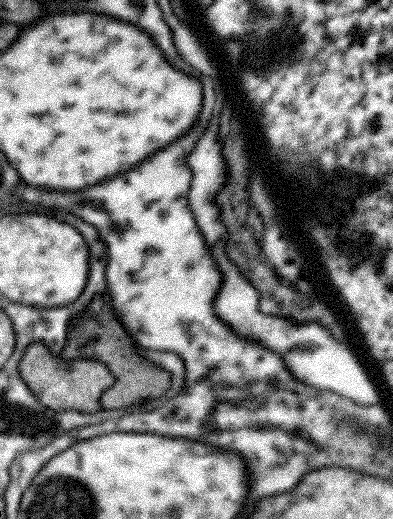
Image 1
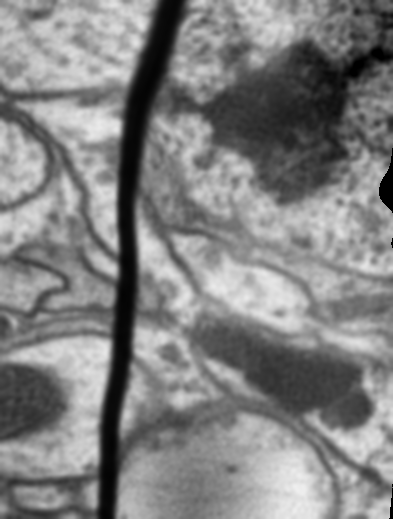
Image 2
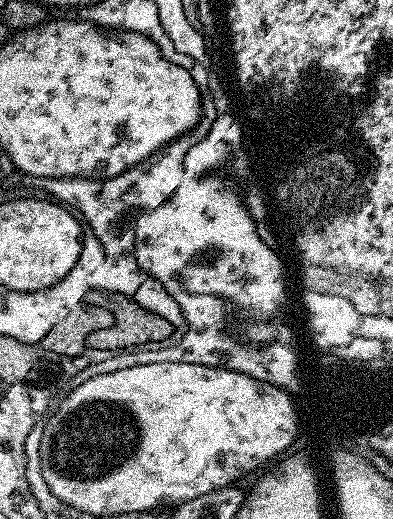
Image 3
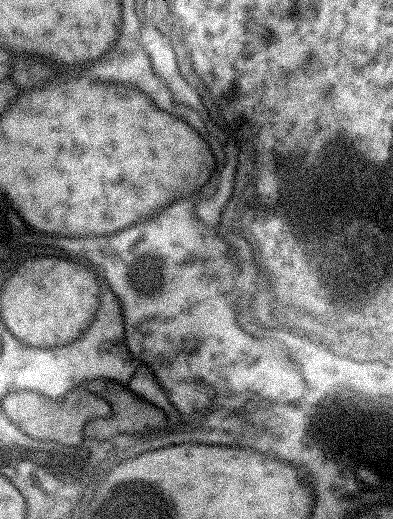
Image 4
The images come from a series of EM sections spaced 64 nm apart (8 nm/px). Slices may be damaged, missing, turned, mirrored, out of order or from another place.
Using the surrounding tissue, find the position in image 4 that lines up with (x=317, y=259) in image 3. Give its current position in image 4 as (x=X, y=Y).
(x=354, y=326)

